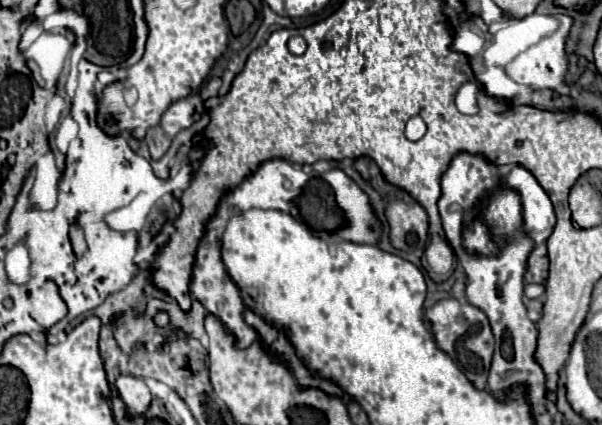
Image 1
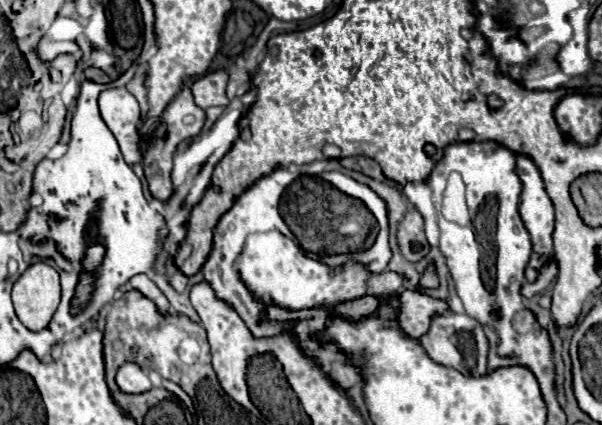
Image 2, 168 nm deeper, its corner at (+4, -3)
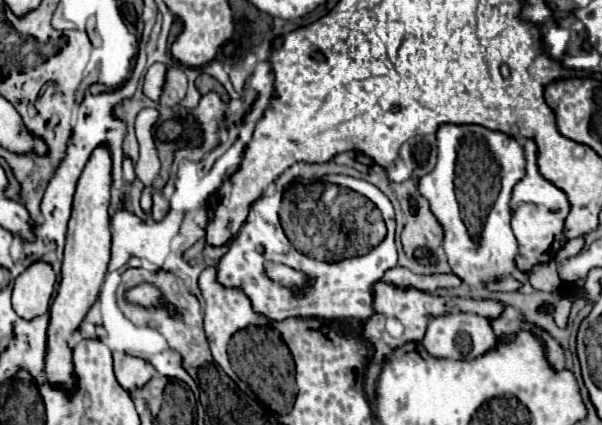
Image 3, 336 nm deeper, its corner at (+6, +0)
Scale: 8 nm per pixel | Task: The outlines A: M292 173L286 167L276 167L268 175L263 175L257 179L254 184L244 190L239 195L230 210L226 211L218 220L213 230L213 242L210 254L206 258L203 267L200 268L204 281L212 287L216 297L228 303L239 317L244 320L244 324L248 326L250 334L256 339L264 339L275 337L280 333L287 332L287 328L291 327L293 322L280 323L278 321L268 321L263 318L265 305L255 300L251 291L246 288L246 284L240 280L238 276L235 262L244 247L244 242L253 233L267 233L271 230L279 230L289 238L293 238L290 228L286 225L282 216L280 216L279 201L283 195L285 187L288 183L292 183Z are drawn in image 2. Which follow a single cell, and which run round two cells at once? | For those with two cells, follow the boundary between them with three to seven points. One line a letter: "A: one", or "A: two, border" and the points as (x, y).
A: one

